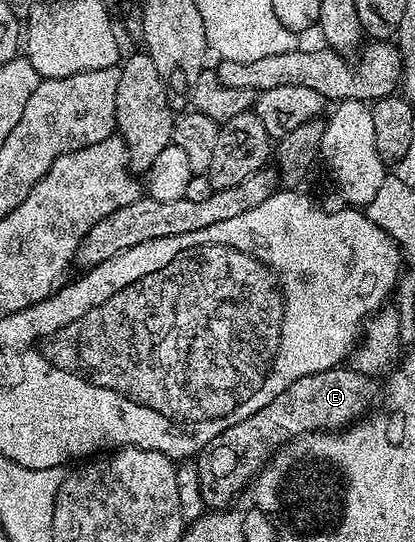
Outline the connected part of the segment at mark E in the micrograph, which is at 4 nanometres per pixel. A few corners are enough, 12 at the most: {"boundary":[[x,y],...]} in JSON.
{"boundary":[[360,367],[291,382],[195,457],[206,509],[230,507],[273,453],[374,407]]}

